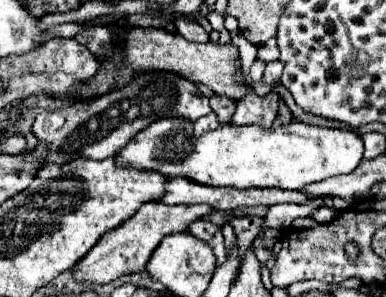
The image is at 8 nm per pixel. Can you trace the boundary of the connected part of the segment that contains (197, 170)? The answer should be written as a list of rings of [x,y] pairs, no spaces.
[[[168,117],[144,127],[114,157],[118,167],[156,171],[168,179],[184,177],[210,187],[278,187],[298,191],[308,183],[354,171],[362,161],[362,139],[350,131],[314,127],[300,121],[272,129],[224,125],[196,137],[188,119]]]

